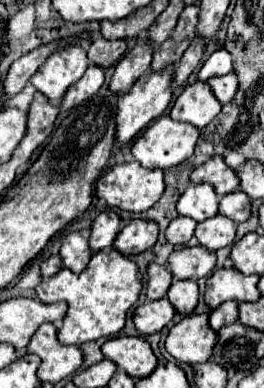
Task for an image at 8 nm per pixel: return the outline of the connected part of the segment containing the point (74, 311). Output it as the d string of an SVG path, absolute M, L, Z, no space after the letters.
M111 250L111 252L97 252L97 254L93 254L89 266L81 274L75 274L75 272L63 268L53 278L49 278L47 282L37 286L37 298L41 302L65 300L69 304L67 316L63 318L63 324L59 328L59 342L61 344L77 344L77 346L81 346L85 342L91 342L91 340L97 340L97 338L103 338L103 336L119 334L123 330L123 326L125 326L127 310L137 302L137 298L141 294L141 288L143 288L143 282L141 282L137 264L133 260L129 260L129 258L125 258L121 252Z

